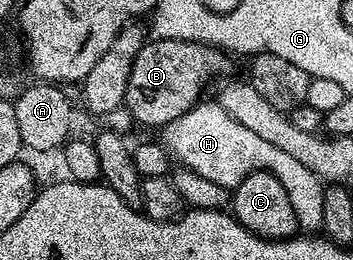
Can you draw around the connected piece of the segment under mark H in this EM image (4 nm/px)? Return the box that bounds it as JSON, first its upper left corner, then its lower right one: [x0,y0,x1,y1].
[161,103,324,230]

